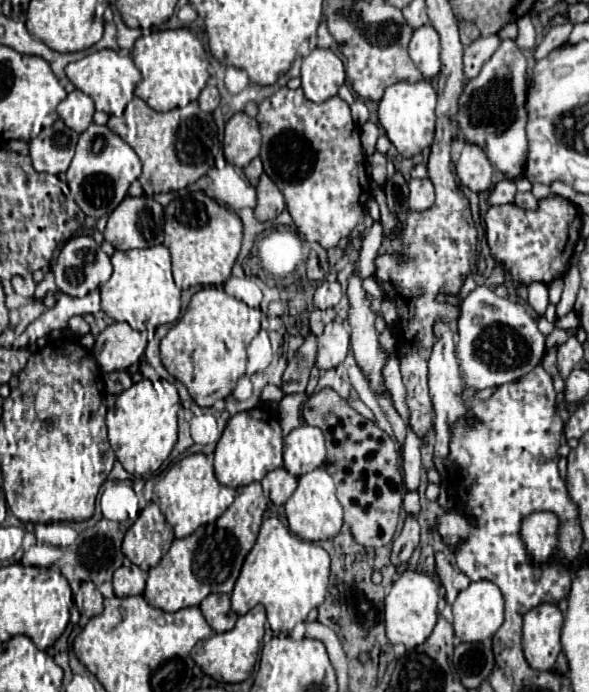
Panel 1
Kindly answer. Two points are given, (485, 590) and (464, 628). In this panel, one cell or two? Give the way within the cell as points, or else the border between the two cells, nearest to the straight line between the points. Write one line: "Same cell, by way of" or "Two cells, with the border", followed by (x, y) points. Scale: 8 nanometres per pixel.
Same cell, by way of (474, 594)

